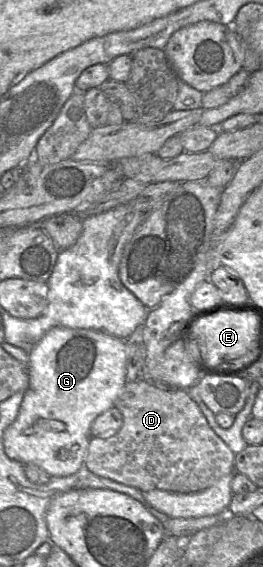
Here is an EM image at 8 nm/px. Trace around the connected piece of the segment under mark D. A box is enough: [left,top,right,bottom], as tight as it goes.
[84,378,236,493]

